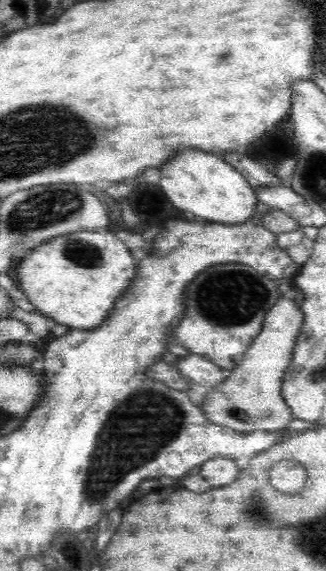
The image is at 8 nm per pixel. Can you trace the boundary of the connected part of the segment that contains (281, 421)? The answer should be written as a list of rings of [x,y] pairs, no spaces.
[[[282,295],[266,313],[264,327],[240,365],[221,385],[209,388],[202,407],[206,420],[246,434],[284,429],[290,424],[293,414],[281,392],[282,377],[292,362],[294,345],[304,324],[303,312],[296,303]]]

